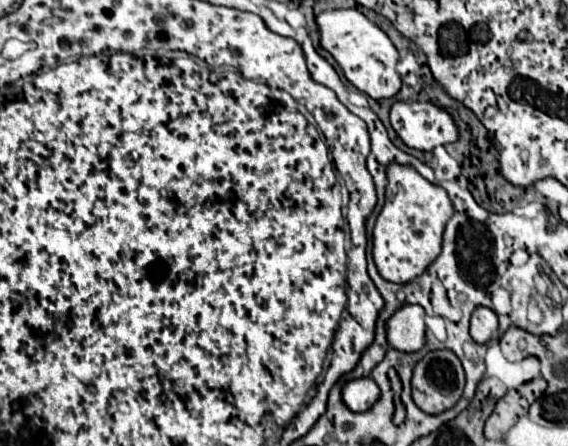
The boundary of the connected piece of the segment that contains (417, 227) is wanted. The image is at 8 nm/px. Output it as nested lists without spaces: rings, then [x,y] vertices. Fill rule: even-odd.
[[[391,162],[387,166],[387,192],[385,206],[377,216],[373,228],[373,258],[379,274],[397,284],[411,282],[427,270],[427,266],[439,256],[441,236],[447,220],[453,214],[447,192],[425,180],[413,166]]]

